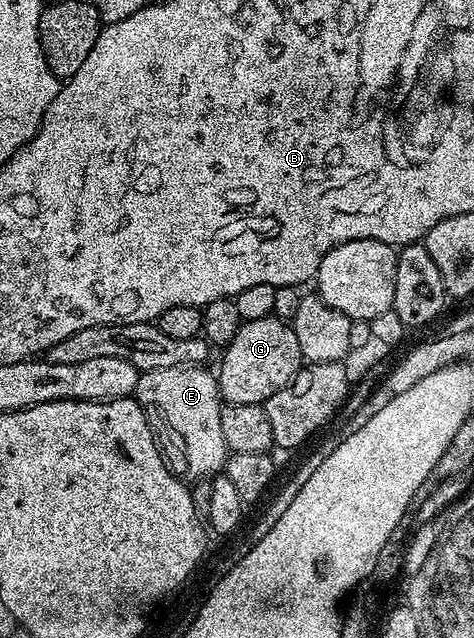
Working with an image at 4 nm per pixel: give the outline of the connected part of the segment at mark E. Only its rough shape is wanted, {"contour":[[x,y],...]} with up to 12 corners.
{"contour":[[141,372],[134,394],[178,435],[194,479],[228,458],[217,376]]}

